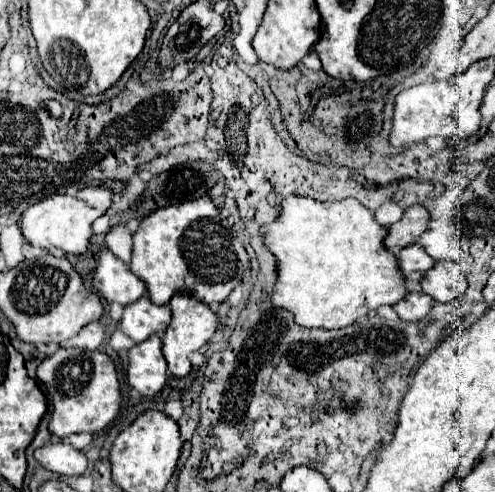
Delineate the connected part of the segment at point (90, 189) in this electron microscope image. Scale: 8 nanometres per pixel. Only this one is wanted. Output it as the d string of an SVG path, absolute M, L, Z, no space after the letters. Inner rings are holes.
M86 186L86 188L78 190L76 196L56 194L56 196L50 196L46 200L30 206L22 214L20 226L22 226L24 238L32 246L40 246L46 250L52 246L58 246L66 254L84 254L94 236L92 222L96 218L104 216L110 206L112 206L112 190L102 188L102 186Z

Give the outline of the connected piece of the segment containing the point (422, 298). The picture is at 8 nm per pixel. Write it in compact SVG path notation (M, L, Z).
M410 292L406 298L402 298L400 302L394 304L394 310L398 312L400 320L406 320L406 322L418 322L420 318L424 318L430 308L432 308L434 300L424 294L424 292Z

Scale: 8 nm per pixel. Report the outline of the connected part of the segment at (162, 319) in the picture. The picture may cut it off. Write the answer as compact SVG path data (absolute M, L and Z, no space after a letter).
M148 296L136 300L124 308L120 330L128 334L134 342L144 342L152 334L166 332L170 324L170 306L158 306Z

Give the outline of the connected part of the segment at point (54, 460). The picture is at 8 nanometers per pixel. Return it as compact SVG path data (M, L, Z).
M68 442L46 444L38 448L34 456L46 470L52 470L60 476L78 476L84 474L84 470L88 468L86 454L82 450L76 450Z

